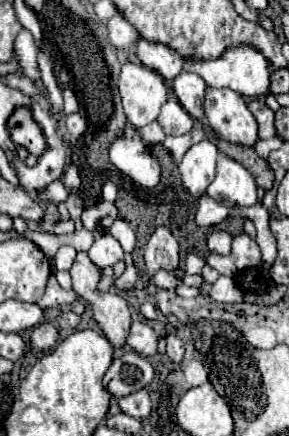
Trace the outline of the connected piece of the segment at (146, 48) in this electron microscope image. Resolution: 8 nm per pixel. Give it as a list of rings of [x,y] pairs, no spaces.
[[[140,41],[136,55],[148,69],[156,71],[166,81],[172,81],[182,71],[182,55],[164,43]]]

